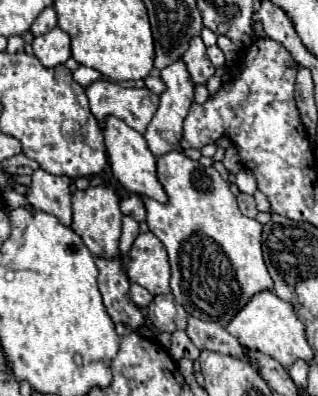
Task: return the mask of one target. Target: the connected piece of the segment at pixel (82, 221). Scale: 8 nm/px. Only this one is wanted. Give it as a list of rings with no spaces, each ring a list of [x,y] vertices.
[[[90,187],[88,191],[74,191],[72,193],[72,225],[70,229],[84,241],[88,251],[94,257],[108,257],[116,259],[120,249],[118,249],[118,239],[120,239],[120,219],[122,211],[118,207],[118,197],[110,187]]]

